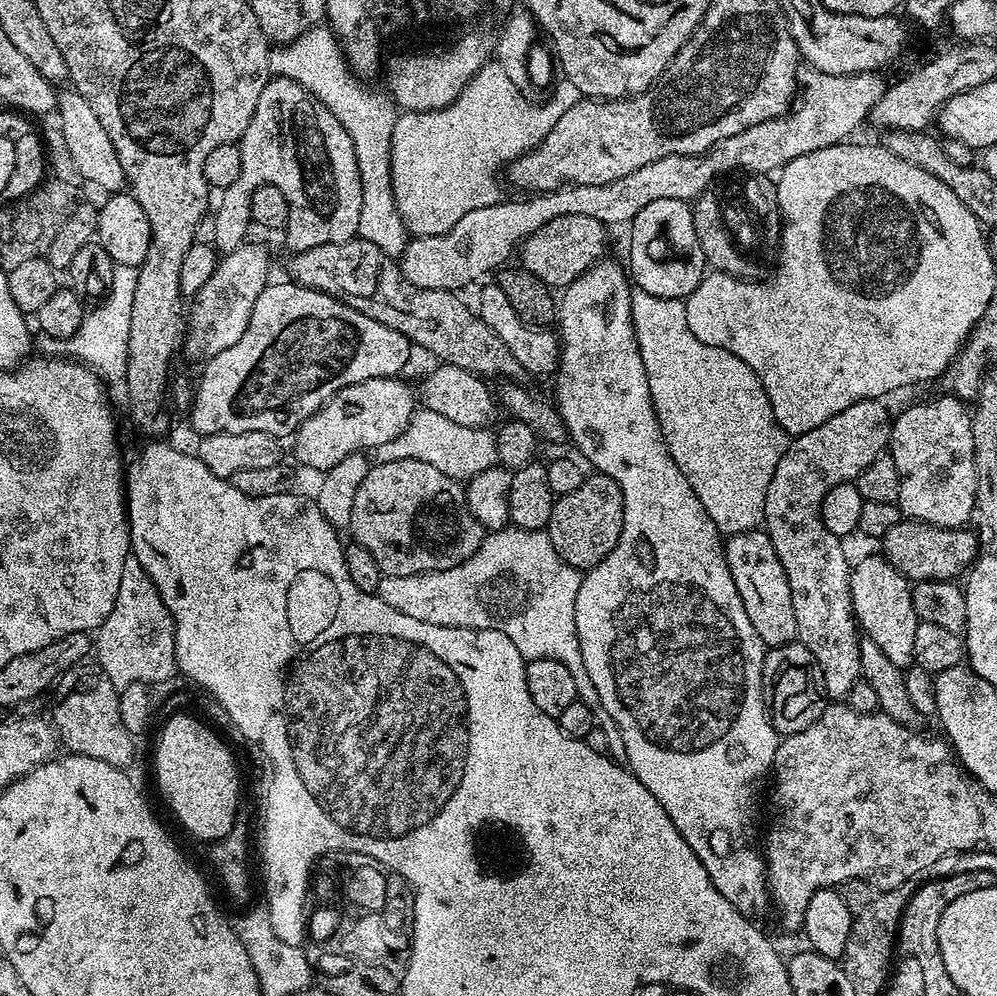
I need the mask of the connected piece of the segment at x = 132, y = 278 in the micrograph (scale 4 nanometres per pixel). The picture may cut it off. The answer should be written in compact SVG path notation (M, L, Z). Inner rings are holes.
M116 265L116 269L124 272L124 290L111 288L108 295L99 301L96 309L85 311L84 332L86 352L80 363L87 364L101 380L109 385L123 385L124 376L128 372L128 343L130 342L130 310L134 306L134 286L138 286L137 269L130 266ZM112 383L112 384L111 384Z

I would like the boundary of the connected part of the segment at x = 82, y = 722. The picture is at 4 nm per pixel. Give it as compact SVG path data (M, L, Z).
M77 666L70 671L64 673L58 681L58 689L64 697L56 704L56 709L50 715L50 724L54 729L59 743L64 744L69 753L77 756L89 756L90 758L98 758L98 762L110 762L110 766L115 768L127 769L128 763L132 760L132 755L136 752L137 741L126 730L126 726L122 726L122 713L118 711L118 702L120 701L120 693L118 689L110 682L110 678L106 678L106 674L101 672L99 667Z

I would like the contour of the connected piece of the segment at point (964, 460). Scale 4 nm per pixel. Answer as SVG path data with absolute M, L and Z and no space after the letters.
M945 394L921 404L912 404L905 412L895 413L892 422L890 455L898 466L898 498L901 517L921 520L939 528L963 528L976 512L976 467L974 466L974 434L972 418L965 401Z

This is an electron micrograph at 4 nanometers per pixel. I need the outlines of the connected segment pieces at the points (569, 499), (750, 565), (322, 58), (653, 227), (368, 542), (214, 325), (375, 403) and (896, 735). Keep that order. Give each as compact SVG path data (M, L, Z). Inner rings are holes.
M588 474L576 490L553 499L546 531L562 562L571 568L587 570L598 566L598 562L602 562L602 558L606 558L606 554L618 546L623 525L624 495L620 484L609 476Z
M753 530L727 537L724 557L730 566L734 586L738 586L738 598L742 598L742 606L746 606L746 618L750 618L750 626L754 626L754 634L758 634L768 648L793 643L796 640L796 623L794 602L790 602L790 582L786 582L786 570L782 570L778 562L774 542L770 542L768 533Z
M328 26L311 28L288 44L269 47L268 70L273 77L281 76L298 82L307 92L314 94L314 98L318 98L318 102L322 102L322 106L326 106L326 110L330 110L330 114L334 114L334 118L338 118L338 122L342 122L342 126L346 126L346 134L350 134L350 138L354 142L354 154L362 182L362 214L358 214L359 239L374 242L374 246L378 246L378 250L382 250L390 257L403 256L410 233L395 204L391 182L391 134L394 131L398 115L393 101L383 91L381 91L382 93L375 92L374 89L364 85L367 83L362 82L361 77L357 76L348 65L348 61L344 58L344 51L340 49L339 40Z
M658 198L658 202L649 202L630 221L632 237L628 240L628 260L630 265L630 280L639 291L657 296L658 298L674 298L684 300L689 296L704 279L706 275L706 265L702 246L698 246L698 234L694 234L694 218L692 209L683 200L674 198Z
M414 458L371 465L354 497L347 531L352 532L351 539L355 543L366 546L366 550L374 554L374 562L378 562L381 573L386 576L413 576L434 570L450 570L450 566L458 566L473 556L486 535L486 529L468 509L461 481L452 480L437 467Z
M245 242L239 244L233 252L223 253L219 257L210 282L191 301L190 315L186 320L186 331L182 337L182 352L192 360L207 362L214 354L222 354L229 346L234 346L250 322L254 302L258 294L270 282L268 276L268 252L260 244ZM192 312L192 316L191 316Z
M383 376L340 388L294 433L297 465L305 464L318 474L338 466L347 455L375 450L398 438L418 411L418 396L404 378Z
M832 702L825 707L824 713L817 720L810 726L806 726L806 730L798 730L798 734L790 734L781 739L780 745L776 747L770 773L770 788L772 784L772 800L776 803L776 817L768 828L768 837L765 840L763 837L762 851L766 861L770 900L774 908L776 904L776 912L786 927L799 929L803 925L806 902L810 902L810 898L814 898L818 890L836 888L850 878L864 880L876 890L902 886L902 882L907 880L915 881L919 872L934 867L943 856L948 856L951 852L968 852L976 843L978 845L981 843L981 805L972 801L972 796L968 793L969 781L962 775L961 765L947 739L935 740L934 737L923 736L922 733L923 731L894 722L894 718L879 710L870 714L858 714L850 710L847 703Z

